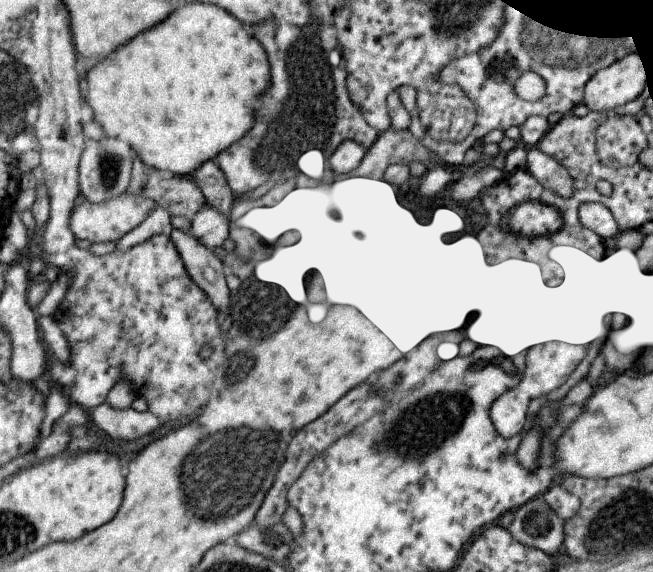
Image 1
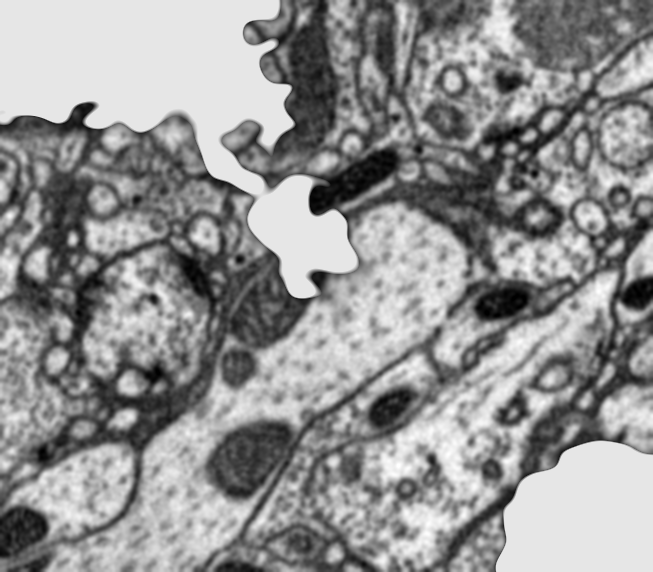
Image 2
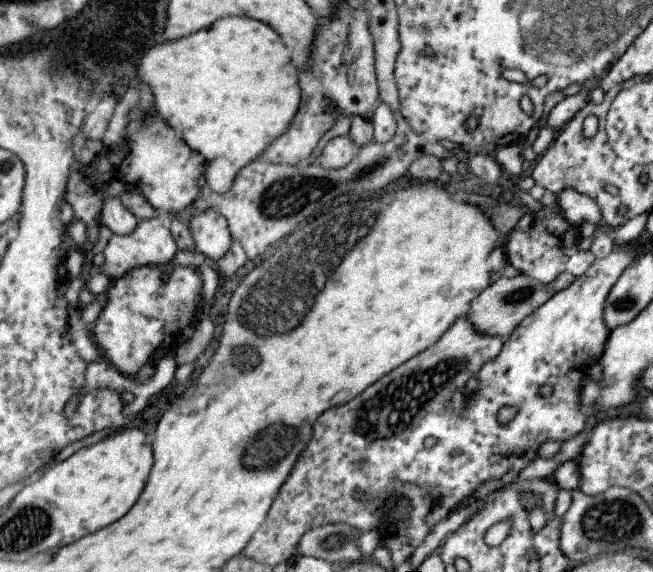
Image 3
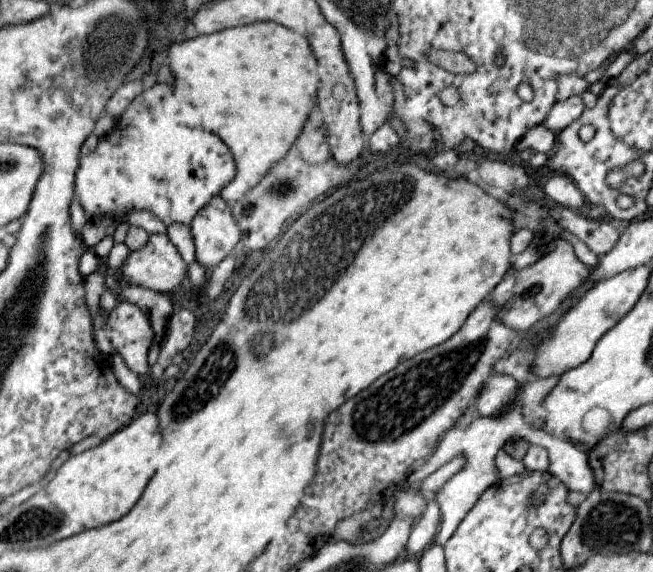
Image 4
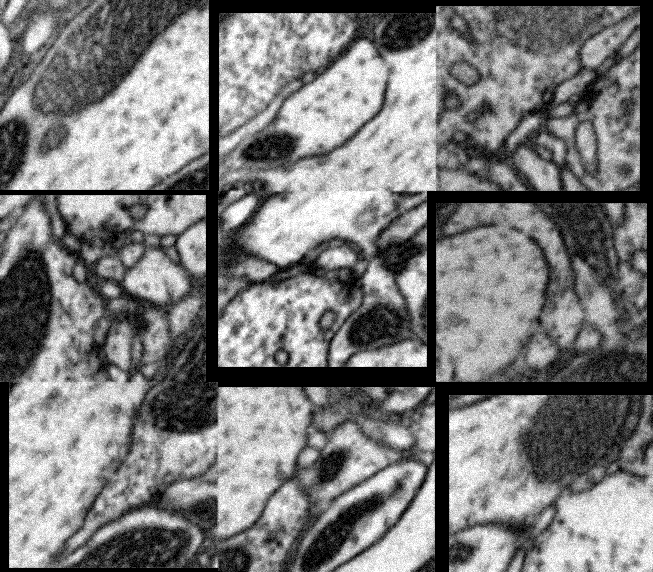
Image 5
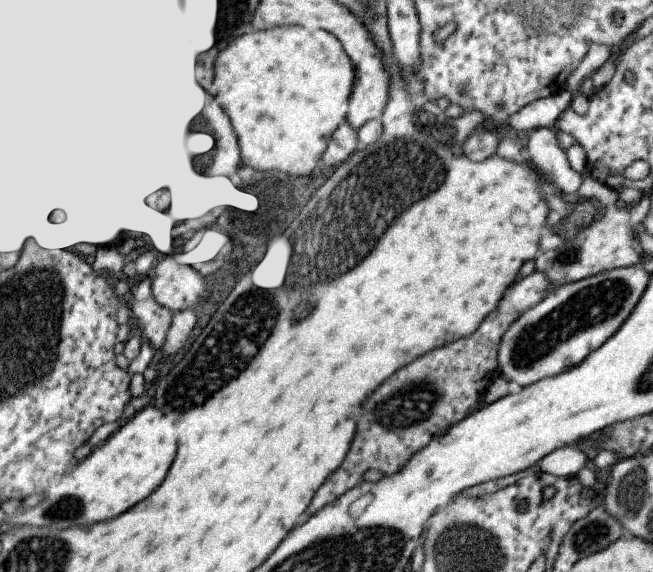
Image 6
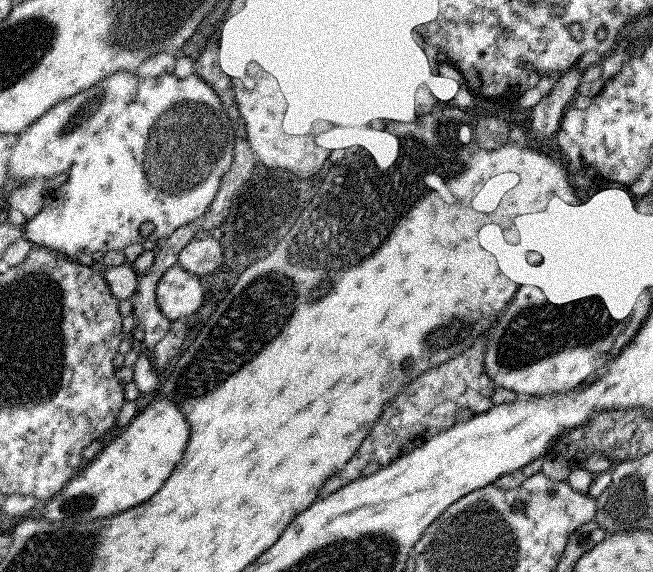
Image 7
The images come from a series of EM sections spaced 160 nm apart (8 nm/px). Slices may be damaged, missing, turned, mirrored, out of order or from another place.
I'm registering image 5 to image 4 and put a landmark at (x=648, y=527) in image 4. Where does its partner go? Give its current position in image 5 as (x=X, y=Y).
(x=421, y=322)

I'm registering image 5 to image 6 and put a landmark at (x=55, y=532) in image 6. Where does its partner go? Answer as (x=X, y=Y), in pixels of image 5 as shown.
(x=273, y=163)

